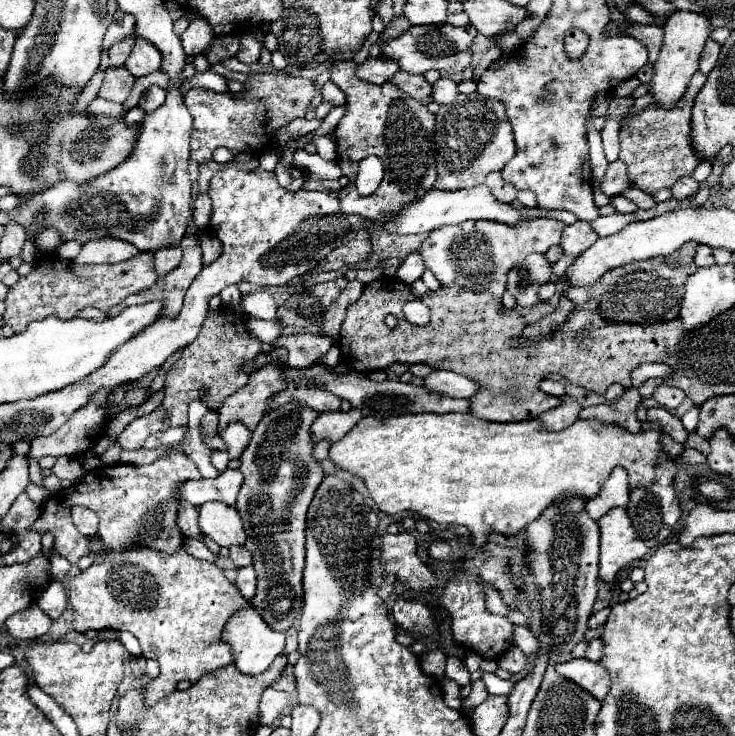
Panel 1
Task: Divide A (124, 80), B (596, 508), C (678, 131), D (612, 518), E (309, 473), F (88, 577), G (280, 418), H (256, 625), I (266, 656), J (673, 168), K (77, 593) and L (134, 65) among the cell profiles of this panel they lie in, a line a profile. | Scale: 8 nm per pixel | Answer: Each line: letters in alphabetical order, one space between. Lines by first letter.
A
B
C J
D
E G
F K
H I
L

